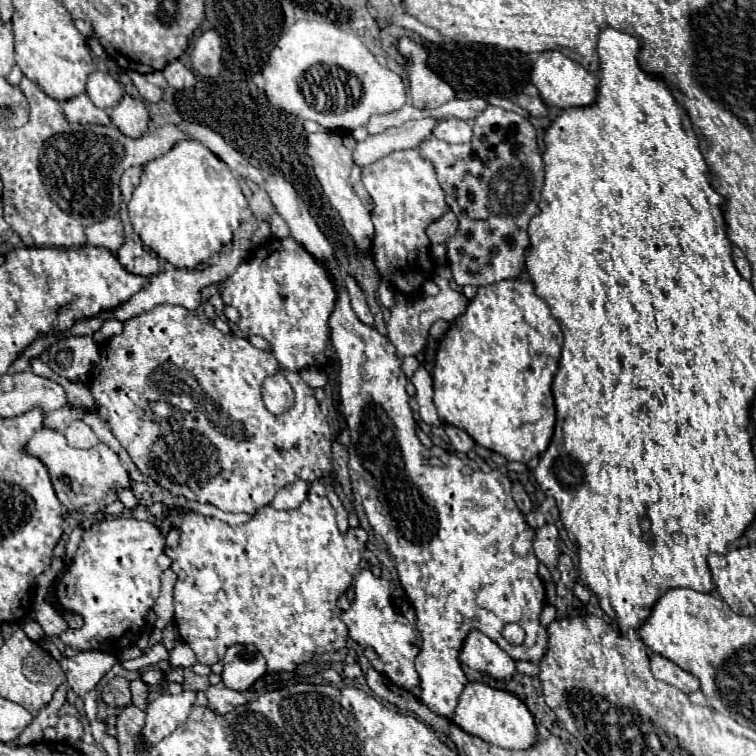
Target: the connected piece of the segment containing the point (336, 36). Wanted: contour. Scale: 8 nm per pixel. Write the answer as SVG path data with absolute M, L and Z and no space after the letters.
M281 2L281 6L285 17L282 34L276 48L270 52L268 64L262 70L266 80L264 92L270 104L296 114L302 120L314 120L328 130L356 130L358 126L366 126L372 114L388 114L404 106L406 88L402 76L382 66L362 44L360 36L348 34L347 30L329 18L302 18L296 16L302 12L288 12L284 2Z

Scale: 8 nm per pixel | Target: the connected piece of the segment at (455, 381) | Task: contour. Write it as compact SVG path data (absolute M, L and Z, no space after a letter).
M510 278L510 280L500 280L488 286L480 286L476 296L470 300L466 312L454 320L446 332L446 336L442 338L438 350L436 350L436 364L434 364L434 404L438 408L438 418L442 420L442 424L452 424L456 428L466 430L472 440L492 452L502 454L506 460L514 460L514 462L530 462L534 456L540 456L548 444L550 438L554 434L554 422L556 422L556 410L554 410L554 398L552 398L552 380L554 374L558 372L558 362L560 362L560 350L562 350L562 332L560 332L560 324L552 318L548 304L536 294L534 284L530 280L518 280L518 278Z

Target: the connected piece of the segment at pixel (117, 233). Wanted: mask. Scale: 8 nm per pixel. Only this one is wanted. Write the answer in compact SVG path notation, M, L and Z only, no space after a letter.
M120 218L102 220L86 228L86 236L90 246L102 246L102 248L108 248L110 252L116 252L124 244L124 226Z

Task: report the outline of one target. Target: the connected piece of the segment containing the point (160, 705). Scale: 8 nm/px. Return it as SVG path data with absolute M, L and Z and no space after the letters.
M184 690L180 694L160 694L148 704L146 724L142 728L142 750L154 746L170 736L178 724L184 724L196 700L196 692Z

